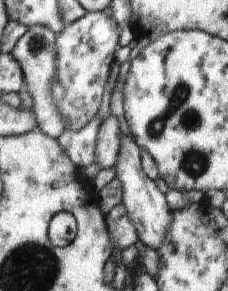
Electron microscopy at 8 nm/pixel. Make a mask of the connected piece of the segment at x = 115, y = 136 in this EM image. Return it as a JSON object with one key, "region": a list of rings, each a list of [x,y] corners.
{"region":[[[107,116],[101,123],[94,147],[94,162],[101,170],[114,167],[120,150],[119,120],[116,116]]]}

